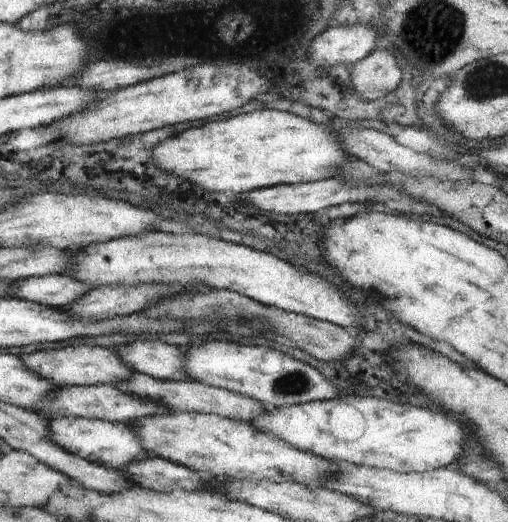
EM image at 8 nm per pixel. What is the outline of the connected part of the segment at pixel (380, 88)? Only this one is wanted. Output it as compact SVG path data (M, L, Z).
M372 50L366 58L352 66L352 86L364 100L382 98L392 92L401 81L401 70L392 53L385 50Z

